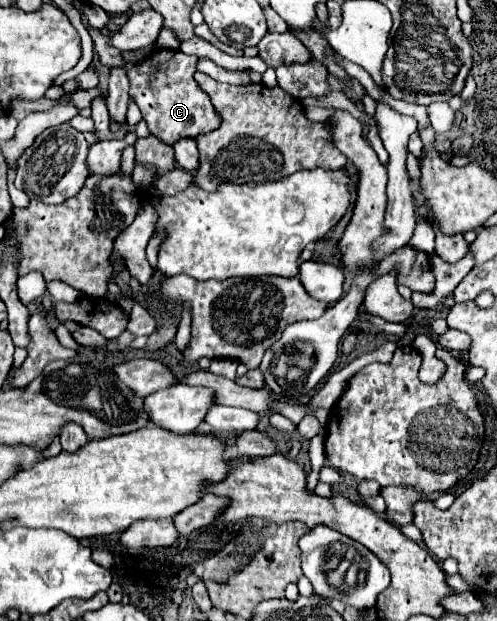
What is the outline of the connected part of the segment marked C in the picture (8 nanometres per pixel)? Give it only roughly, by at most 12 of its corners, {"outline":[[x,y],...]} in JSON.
{"outline":[[93,28],[101,62],[121,66],[151,134],[167,144],[221,118],[193,80],[195,56],[159,50],[141,64]]}

